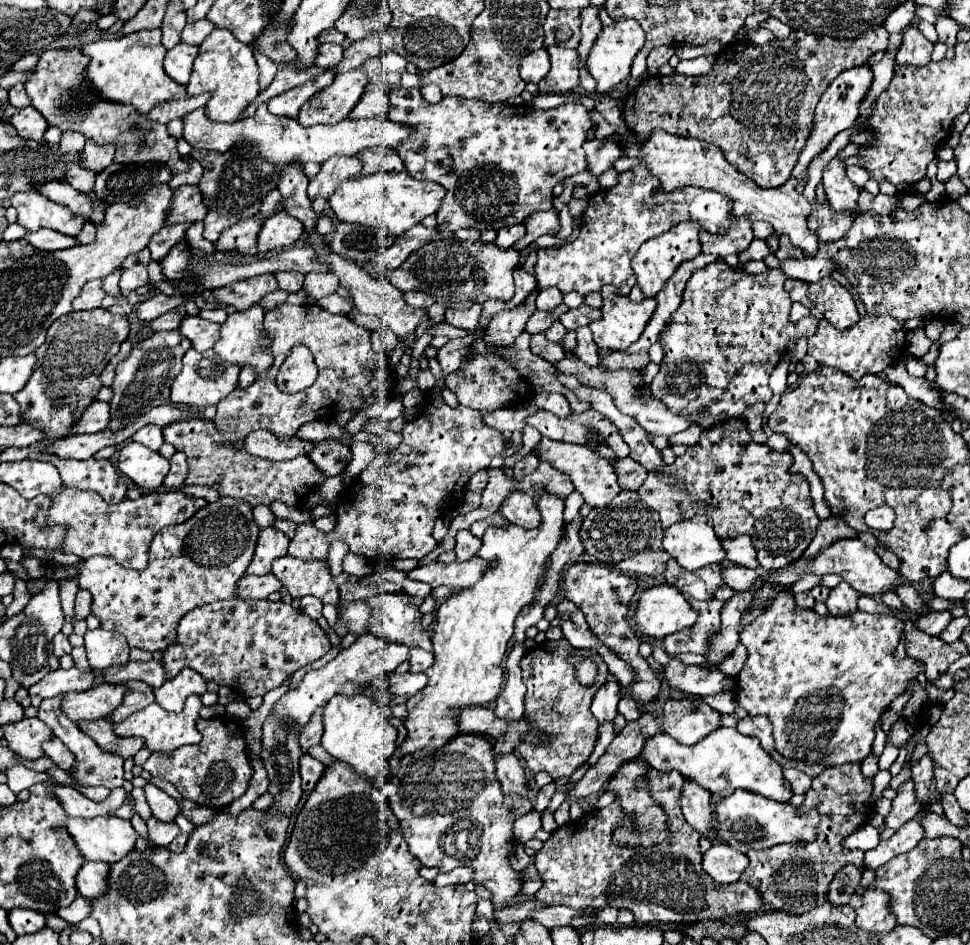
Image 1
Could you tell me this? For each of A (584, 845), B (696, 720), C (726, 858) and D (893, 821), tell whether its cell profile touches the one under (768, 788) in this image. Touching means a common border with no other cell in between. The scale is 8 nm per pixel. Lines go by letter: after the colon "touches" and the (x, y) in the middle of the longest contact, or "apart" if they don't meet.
A: touches (669, 770)
B: touches (694, 743)
C: apart
D: apart

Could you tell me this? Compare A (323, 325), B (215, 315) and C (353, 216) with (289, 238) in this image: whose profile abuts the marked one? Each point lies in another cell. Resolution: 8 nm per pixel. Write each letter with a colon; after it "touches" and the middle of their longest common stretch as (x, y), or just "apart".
A: apart
B: apart
C: apart

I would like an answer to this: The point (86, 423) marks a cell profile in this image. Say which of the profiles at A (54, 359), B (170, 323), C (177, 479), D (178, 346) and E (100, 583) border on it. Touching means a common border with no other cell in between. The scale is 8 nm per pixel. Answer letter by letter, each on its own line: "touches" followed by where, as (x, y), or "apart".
A: touches (81, 414)
B: apart
C: apart
D: touches (110, 414)
E: apart

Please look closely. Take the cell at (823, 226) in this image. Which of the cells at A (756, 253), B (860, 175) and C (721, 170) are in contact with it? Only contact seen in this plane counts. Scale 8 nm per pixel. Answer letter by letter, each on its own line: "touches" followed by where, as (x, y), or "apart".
A: apart
B: apart
C: touches (809, 227)

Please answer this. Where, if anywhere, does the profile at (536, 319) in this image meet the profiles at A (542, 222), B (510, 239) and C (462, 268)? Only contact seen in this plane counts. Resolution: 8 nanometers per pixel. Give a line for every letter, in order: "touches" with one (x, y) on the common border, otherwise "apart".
A: apart
B: apart
C: apart

